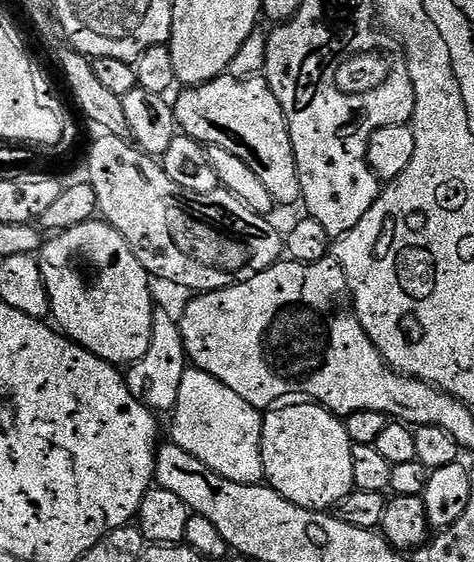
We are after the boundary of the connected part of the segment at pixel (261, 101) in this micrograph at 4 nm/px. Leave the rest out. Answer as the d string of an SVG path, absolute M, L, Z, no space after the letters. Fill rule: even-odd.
M226 73L217 79L201 83L198 87L185 87L182 92L182 95L173 103L173 112L177 118L178 128L184 134L190 135L195 141L209 147L228 149L230 153L235 153L235 157L247 161L247 165L251 165L251 169L255 169L259 181L263 181L263 185L267 185L274 204L295 203L297 205L301 203L299 169L295 165L295 149L291 145L287 117L264 77L240 79Z

